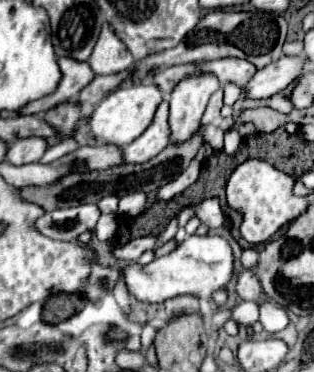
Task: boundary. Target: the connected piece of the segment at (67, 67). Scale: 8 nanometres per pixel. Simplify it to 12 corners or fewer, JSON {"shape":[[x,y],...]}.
{"shape":[[59,57],[63,79],[53,95],[21,109],[21,115],[45,113],[69,103],[97,75],[89,63]]}

